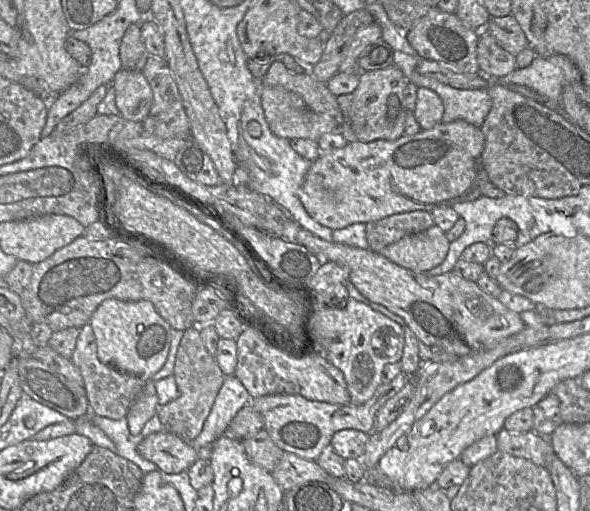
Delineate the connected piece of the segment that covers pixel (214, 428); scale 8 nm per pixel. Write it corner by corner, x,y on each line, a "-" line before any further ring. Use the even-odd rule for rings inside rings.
236,376
224,378
201,433
189,443
198,451
199,458
210,458
211,444
225,433
231,420
250,400
248,391

